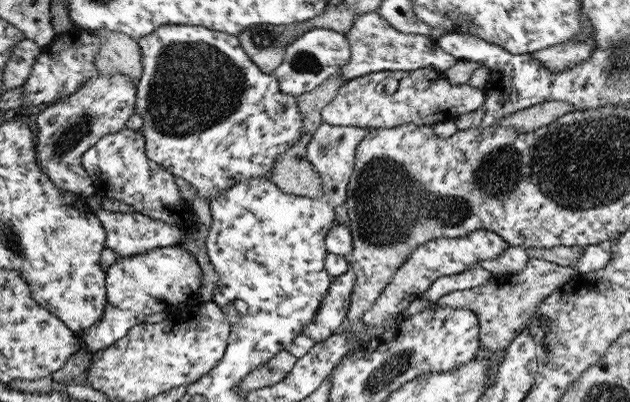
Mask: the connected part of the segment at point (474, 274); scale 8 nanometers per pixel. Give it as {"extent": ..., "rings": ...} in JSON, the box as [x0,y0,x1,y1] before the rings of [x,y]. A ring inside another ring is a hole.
{"extent":[422,267,499,302],"rings":[[[472,267],[462,273],[454,275],[439,277],[426,290],[422,298],[429,302],[435,302],[440,297],[448,295],[455,291],[464,291],[465,289],[472,289],[479,285],[489,283],[493,278],[499,279],[499,275],[490,273],[487,269]]]}

